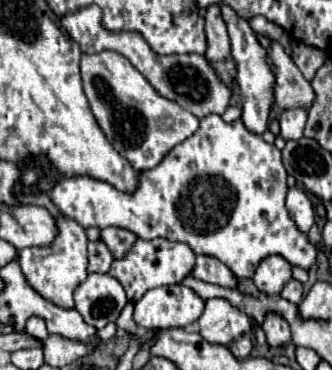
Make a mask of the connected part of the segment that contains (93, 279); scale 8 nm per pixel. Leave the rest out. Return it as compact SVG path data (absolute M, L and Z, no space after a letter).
M91 273L75 289L75 309L83 315L85 323L97 329L115 321L125 307L127 297L121 283L111 275Z

